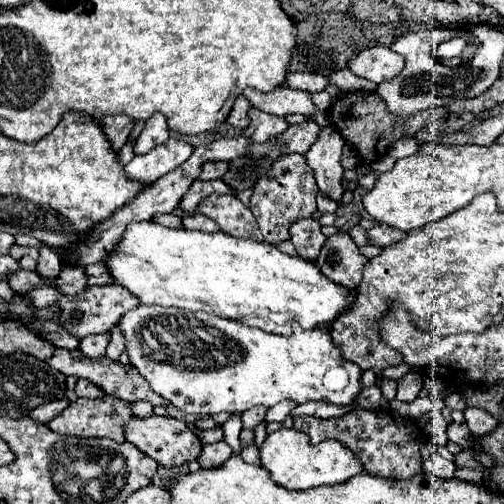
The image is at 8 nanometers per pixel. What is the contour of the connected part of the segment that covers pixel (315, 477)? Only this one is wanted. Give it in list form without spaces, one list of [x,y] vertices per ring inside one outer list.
[[[286,427],[266,435],[264,443],[260,445],[260,465],[270,473],[274,483],[296,491],[304,491],[316,485],[336,485],[362,473],[360,461],[342,443],[334,439],[312,443],[306,433]]]

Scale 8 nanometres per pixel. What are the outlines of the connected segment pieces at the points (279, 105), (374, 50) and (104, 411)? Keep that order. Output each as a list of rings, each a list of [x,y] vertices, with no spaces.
[[[276,87],[274,91],[262,93],[256,89],[244,89],[242,95],[252,103],[252,107],[262,109],[264,113],[286,117],[290,113],[302,113],[302,115],[314,115],[314,121],[320,127],[330,127],[330,121],[326,121],[326,111],[320,111],[312,99],[310,93],[294,91],[290,87]]]
[[[370,47],[360,51],[354,59],[350,59],[348,69],[356,73],[362,79],[368,79],[372,83],[388,81],[390,77],[396,77],[402,71],[402,57],[394,53],[388,47]]]
[[[104,395],[102,399],[76,399],[54,417],[48,427],[62,435],[110,437],[114,441],[124,441],[122,425],[126,425],[126,417],[132,417],[130,403]]]

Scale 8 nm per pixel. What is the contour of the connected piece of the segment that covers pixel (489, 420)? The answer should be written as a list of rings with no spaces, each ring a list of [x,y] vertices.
[[[468,407],[464,411],[464,417],[466,417],[466,425],[470,427],[470,431],[476,437],[482,437],[482,435],[490,433],[494,429],[494,425],[498,423],[496,417],[492,417],[486,409],[480,409],[480,407]]]

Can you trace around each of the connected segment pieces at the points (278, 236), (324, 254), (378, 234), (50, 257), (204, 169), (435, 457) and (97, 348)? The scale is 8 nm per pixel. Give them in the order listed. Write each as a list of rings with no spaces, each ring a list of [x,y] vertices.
[[[296,153],[280,157],[274,163],[274,169],[270,169],[270,173],[266,173],[266,177],[262,177],[262,181],[254,185],[254,195],[250,201],[250,211],[258,221],[264,241],[272,245],[286,241],[290,229],[288,225],[292,225],[294,219],[314,215],[316,195],[318,195],[318,185],[314,181],[314,171],[306,163],[306,157]]]
[[[336,233],[326,239],[316,265],[330,281],[354,291],[362,279],[362,265],[366,261],[348,233]]]
[[[382,223],[374,225],[366,233],[368,233],[368,245],[376,245],[376,247],[386,247],[386,245],[392,245],[398,239],[406,237],[406,233],[402,233],[398,229],[390,229],[388,225],[382,225]]]
[[[44,245],[38,249],[38,253],[40,253],[40,257],[38,257],[36,273],[38,273],[42,279],[52,281],[54,277],[58,277],[60,269],[62,269],[62,265],[60,265],[60,261],[58,261],[58,255],[56,255],[50,247],[44,247]]]
[[[206,161],[206,163],[200,167],[200,175],[198,175],[198,177],[200,177],[202,181],[208,181],[208,179],[220,179],[222,173],[226,173],[226,163],[222,163],[222,161],[216,161],[216,163]]]
[[[436,451],[424,459],[422,463],[422,469],[424,473],[428,475],[434,475],[434,477],[440,477],[440,479],[448,479],[448,477],[454,477],[454,471],[456,471],[456,465],[444,457],[440,457]]]
[[[102,333],[102,335],[88,335],[88,337],[80,339],[78,349],[80,349],[86,357],[90,357],[90,359],[98,359],[98,357],[104,355],[108,341],[110,341],[110,335],[108,335],[108,333]]]

